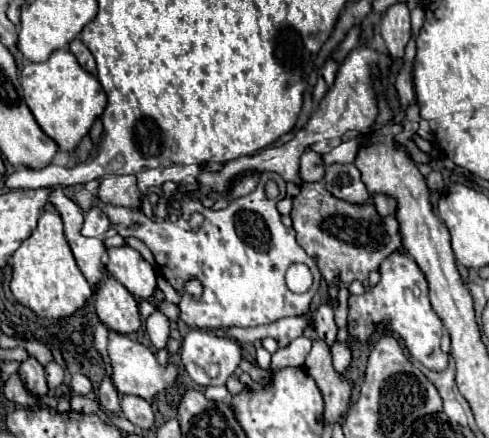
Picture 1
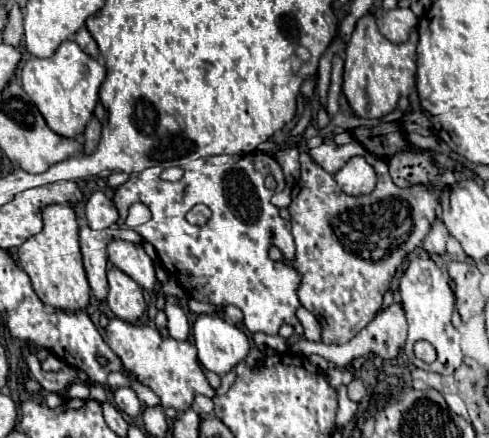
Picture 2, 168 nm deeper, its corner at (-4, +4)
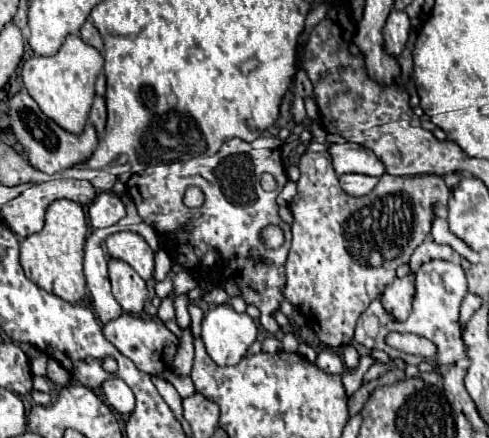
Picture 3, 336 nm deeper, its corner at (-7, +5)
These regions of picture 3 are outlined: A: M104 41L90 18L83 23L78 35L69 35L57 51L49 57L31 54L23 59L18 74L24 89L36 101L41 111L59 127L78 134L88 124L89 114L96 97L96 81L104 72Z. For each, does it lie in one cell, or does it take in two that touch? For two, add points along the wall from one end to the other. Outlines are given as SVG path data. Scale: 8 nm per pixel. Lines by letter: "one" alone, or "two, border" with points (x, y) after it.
A: two, border (78, 34), (80, 38), (93, 46), (102, 55)

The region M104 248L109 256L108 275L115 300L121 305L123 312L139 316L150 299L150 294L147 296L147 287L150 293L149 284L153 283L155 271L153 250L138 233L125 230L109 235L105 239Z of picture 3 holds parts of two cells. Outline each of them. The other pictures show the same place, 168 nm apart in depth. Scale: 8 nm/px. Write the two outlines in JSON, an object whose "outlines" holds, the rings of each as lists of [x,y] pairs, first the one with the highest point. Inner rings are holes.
{"outlines":[[[[113,233],[105,239],[104,248],[109,258],[125,261],[146,283],[153,283],[154,252],[138,233]]],[[[109,258],[108,275],[112,293],[123,312],[139,316],[150,299],[150,294],[147,296],[147,287],[150,293],[149,283],[120,259]]]]}

